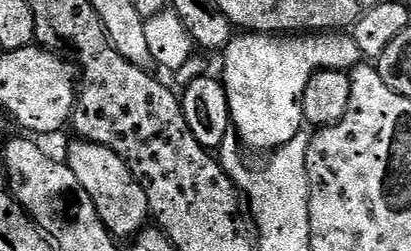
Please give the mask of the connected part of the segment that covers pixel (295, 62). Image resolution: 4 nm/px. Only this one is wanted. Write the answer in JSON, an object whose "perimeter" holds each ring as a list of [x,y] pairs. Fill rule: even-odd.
{"perimeter":[[[239,33],[227,44],[221,58],[221,82],[227,91],[234,134],[244,148],[252,147],[266,153],[278,151],[304,130],[303,94],[305,85],[309,85],[314,75],[321,71],[350,72],[352,67],[364,62],[361,49],[357,49],[357,41],[351,33],[299,33],[294,37],[284,37],[279,33]]]}

